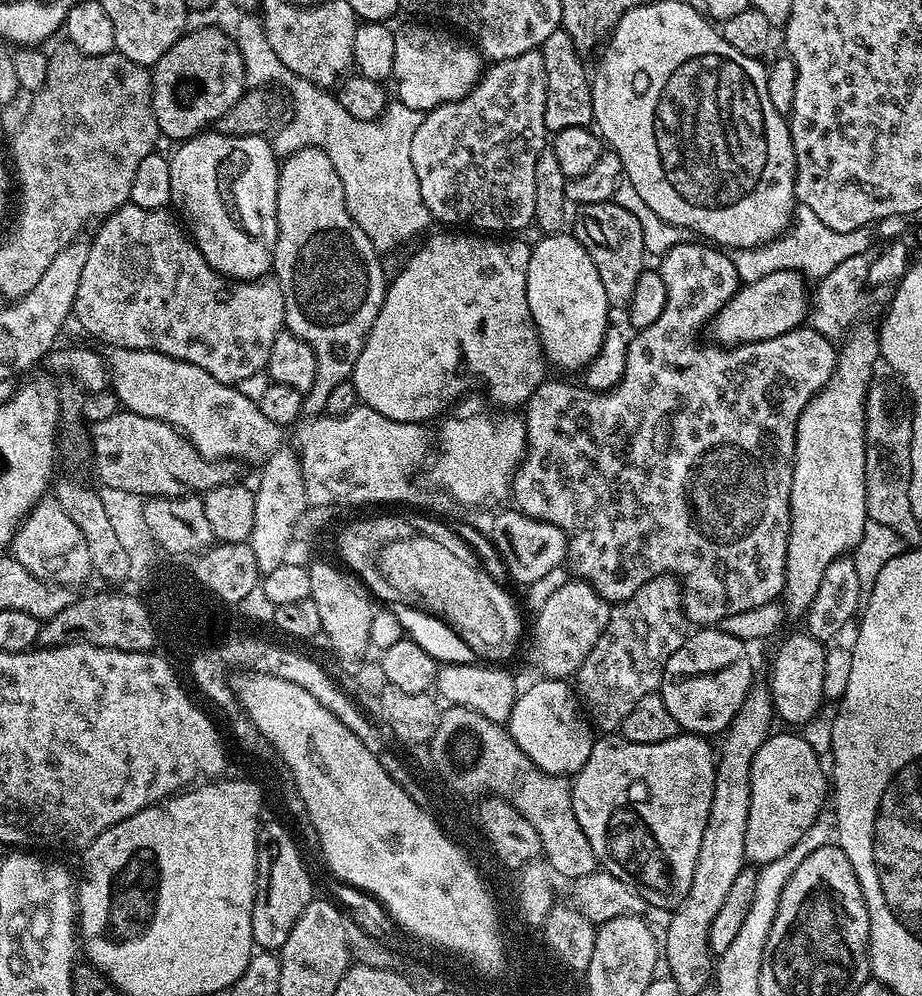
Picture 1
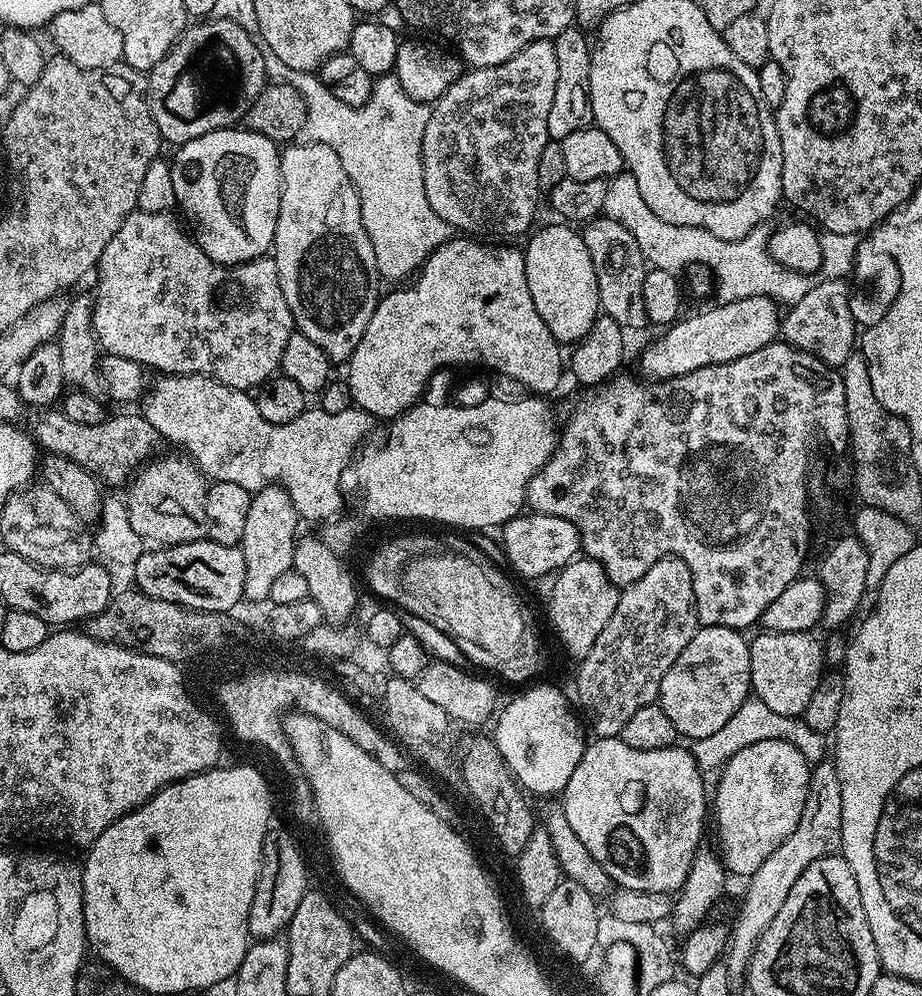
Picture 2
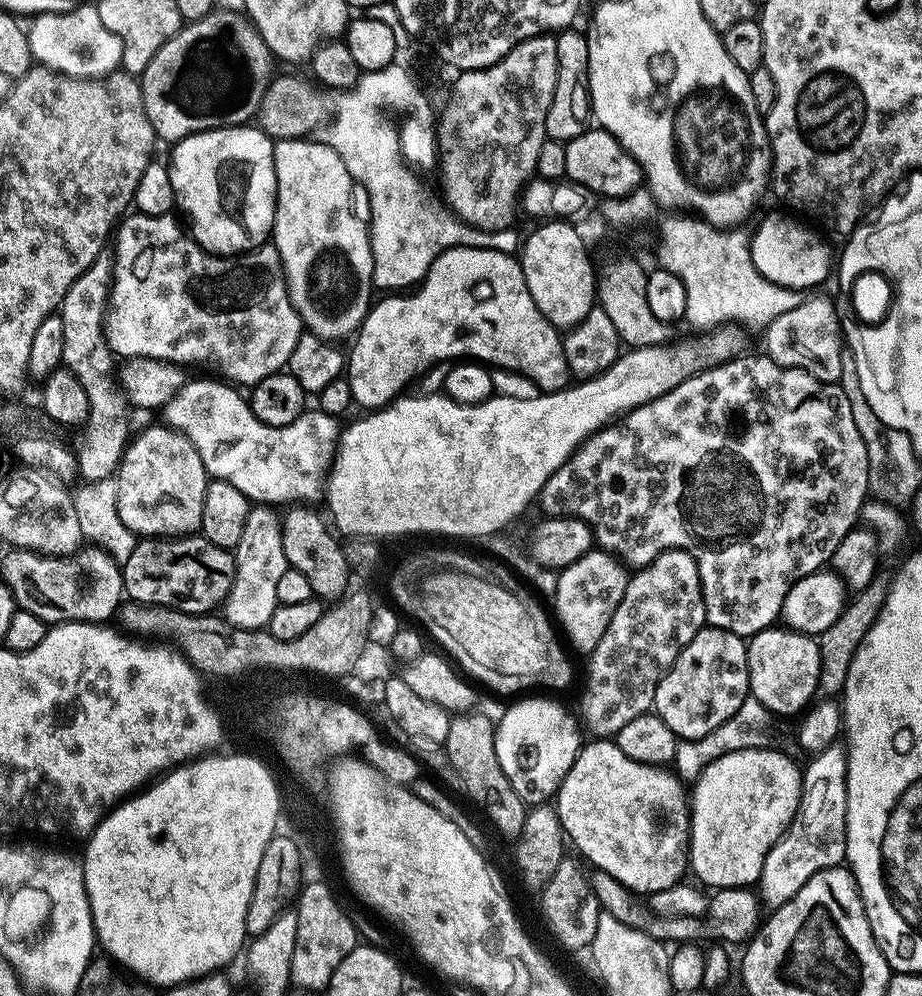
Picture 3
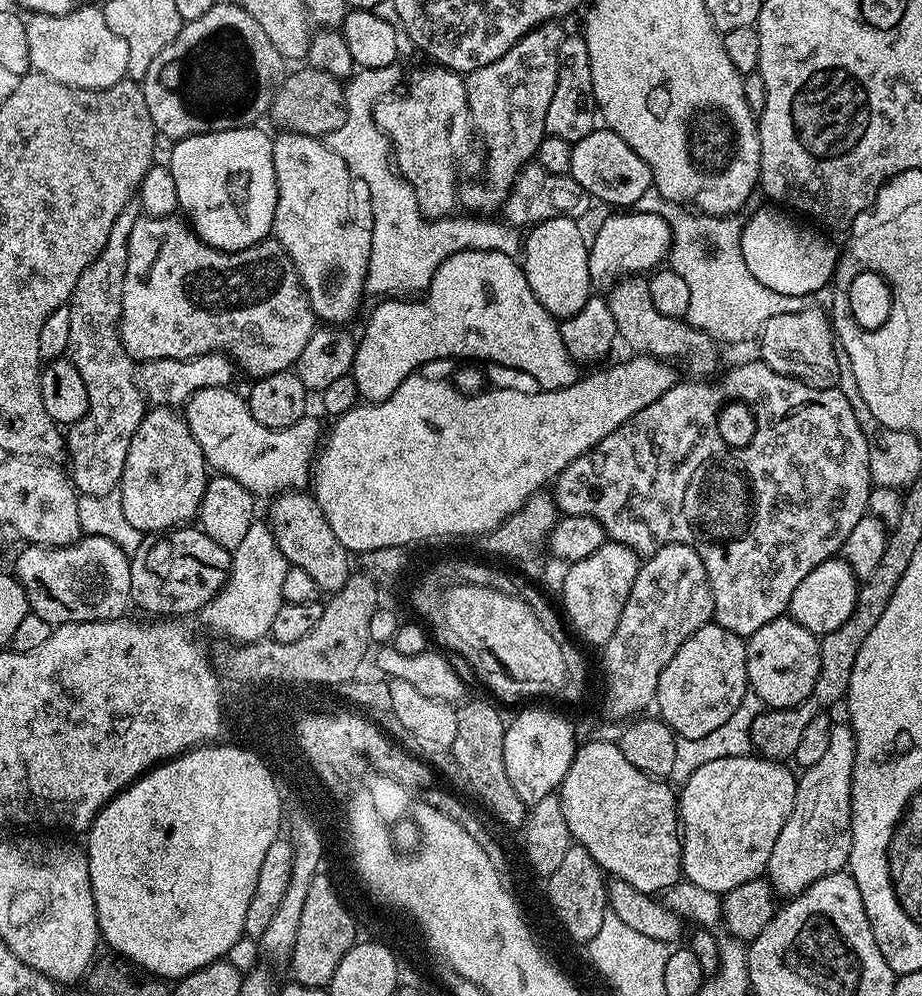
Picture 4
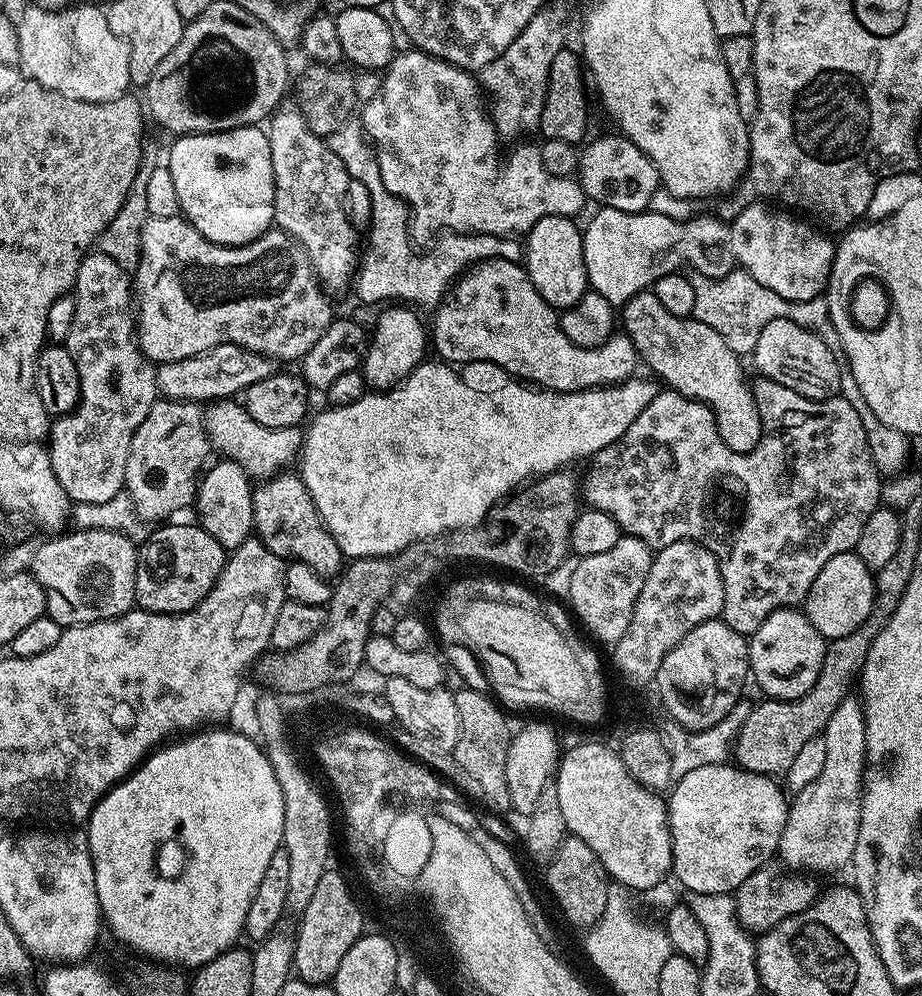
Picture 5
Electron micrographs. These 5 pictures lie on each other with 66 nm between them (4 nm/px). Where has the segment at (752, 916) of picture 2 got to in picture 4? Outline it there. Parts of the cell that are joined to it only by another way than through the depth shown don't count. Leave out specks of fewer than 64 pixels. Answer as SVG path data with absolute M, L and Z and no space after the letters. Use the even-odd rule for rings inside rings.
M844 722L832 725L830 747L814 766L803 769L796 789L794 810L774 842L767 879L779 895L791 898L800 895L826 874L843 872L848 868L852 853L852 775L856 736Z

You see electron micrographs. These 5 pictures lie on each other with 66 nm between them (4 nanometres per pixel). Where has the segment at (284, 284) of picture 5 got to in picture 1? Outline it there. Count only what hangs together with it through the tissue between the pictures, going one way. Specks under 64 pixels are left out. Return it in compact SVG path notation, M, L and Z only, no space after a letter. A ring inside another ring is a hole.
M131 202L107 217L106 222L99 225L101 236L94 237L88 244L86 266L82 266L82 278L78 282L74 320L94 339L105 340L105 345L161 352L206 370L206 374L218 378L218 382L239 386L250 374L267 369L274 338L285 331L282 286L274 278L225 279L202 258L191 235L182 230L178 220L176 225L175 219L171 211L146 210ZM139 236L148 239L149 248L145 252L140 248L132 252L132 240ZM172 236L176 236L176 260L164 260L168 252L159 248L159 244L170 243Z

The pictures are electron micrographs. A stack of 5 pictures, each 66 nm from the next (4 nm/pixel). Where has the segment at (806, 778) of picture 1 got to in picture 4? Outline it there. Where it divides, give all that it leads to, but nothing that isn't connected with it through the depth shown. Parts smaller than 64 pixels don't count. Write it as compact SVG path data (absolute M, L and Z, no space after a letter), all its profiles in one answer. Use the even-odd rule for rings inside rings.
M745 754L742 756L717 758L706 765L698 767L698 770L690 774L688 780L682 784L678 792L678 811L680 813L680 823L682 825L682 876L683 879L694 882L694 886L702 886L702 890L719 892L725 894L734 890L736 886L742 886L743 883L750 882L765 875L770 854L774 850L774 842L778 842L778 834L782 834L782 826L790 818L794 810L796 801L796 789L798 787L797 773L792 773L787 768L787 763L779 759L768 759L764 755Z

